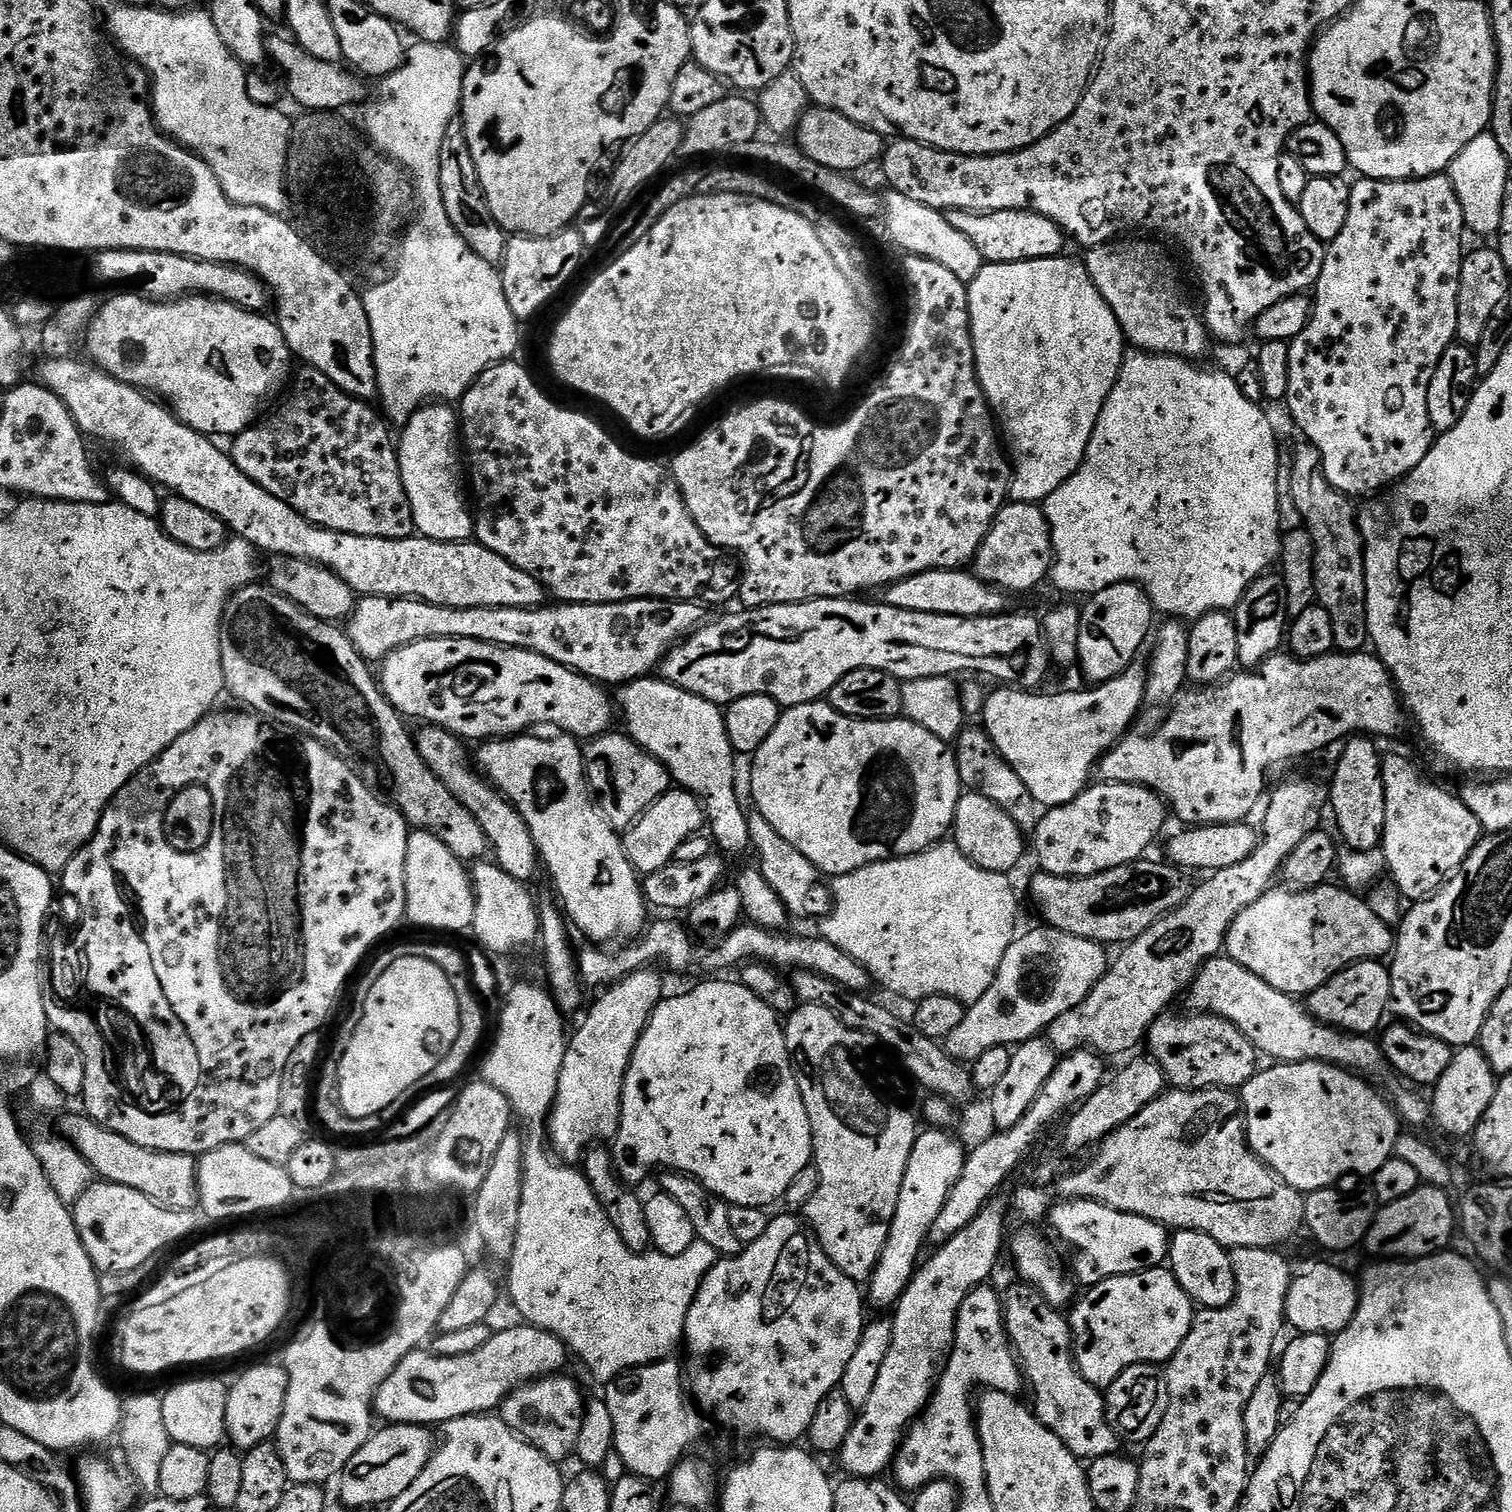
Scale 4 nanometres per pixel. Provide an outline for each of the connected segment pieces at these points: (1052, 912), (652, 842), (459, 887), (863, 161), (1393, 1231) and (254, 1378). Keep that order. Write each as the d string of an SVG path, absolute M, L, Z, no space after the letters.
M1141 858L1132 864L1123 864L1114 870L1106 870L1102 874L1093 876L1055 876L1049 872L1037 871L1032 880L1032 900L1040 911L1040 916L1049 928L1057 928L1060 932L1074 934L1083 940L1092 940L1095 944L1105 946L1123 946L1129 944L1134 938L1146 934L1154 922L1163 916L1168 916L1178 906L1188 900L1188 895L1194 887L1193 881L1188 881L1183 871L1171 862L1159 864L1156 860Z
M676 786L664 793L658 802L654 802L623 833L624 849L630 863L636 867L637 873L647 874L654 870L662 870L673 863L678 846L686 842L686 838L697 835L705 827L705 807L694 793Z
M413 831L406 846L406 920L420 928L441 928L444 932L460 932L471 929L476 895L472 889L472 877L465 861L450 854L450 846L429 832Z
M809 107L800 118L798 129L798 146L818 166L826 166L830 170L838 170L845 174L856 174L859 168L881 159L886 147L885 137L879 136L874 130L863 128L858 122L846 118L829 108Z
M1422 1186L1414 1194L1398 1198L1398 1202L1383 1205L1370 1226L1363 1251L1368 1251L1372 1258L1384 1260L1419 1260L1443 1253L1452 1240L1452 1231L1458 1228L1458 1212L1448 1194L1443 1188Z
M279 1363L256 1364L246 1369L237 1378L236 1385L233 1383L228 1389L224 1427L227 1439L240 1450L269 1443L275 1437L276 1427L284 1413L287 1390L288 1374Z

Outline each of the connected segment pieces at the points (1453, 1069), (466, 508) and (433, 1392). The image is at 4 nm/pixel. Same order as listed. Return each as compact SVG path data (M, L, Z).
M1479 1046L1457 1048L1453 1051L1450 1066L1446 1066L1446 1074L1438 1078L1431 1089L1430 1116L1448 1136L1471 1137L1476 1131L1482 1114L1486 1114L1486 1106L1494 1102L1498 1077L1486 1054Z
M444 402L425 403L420 409L415 412L408 423L403 425L401 436L398 436L398 455L400 458L400 473L402 474L402 482L406 486L406 494L410 498L410 506L412 507L412 513L414 514L414 522L416 523L417 533L421 536L425 536L427 540L440 540L443 544L459 544L461 542L468 542L473 539L474 536L474 512L468 504L464 501L464 492L460 489L460 468L462 472L462 444L458 437L461 435L460 426L458 423L458 412L455 407L449 406Z
M520 1322L517 1328L493 1331L486 1346L474 1354L437 1356L431 1350L406 1354L376 1392L374 1412L388 1424L443 1426L463 1416L492 1414L516 1388L561 1371L570 1357L563 1339L544 1328Z

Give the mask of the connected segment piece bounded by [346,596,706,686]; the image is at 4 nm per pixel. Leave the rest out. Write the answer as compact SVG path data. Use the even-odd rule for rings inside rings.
M366 596L357 603L346 631L352 645L369 662L383 661L394 650L419 640L477 640L503 648L530 650L542 654L542 658L550 658L550 662L581 672L598 684L623 686L655 673L661 660L706 620L699 603L691 600L553 605L553 608L451 608L399 596Z

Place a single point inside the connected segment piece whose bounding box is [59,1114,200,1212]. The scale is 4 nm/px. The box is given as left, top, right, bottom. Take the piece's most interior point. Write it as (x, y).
(170, 1179)

